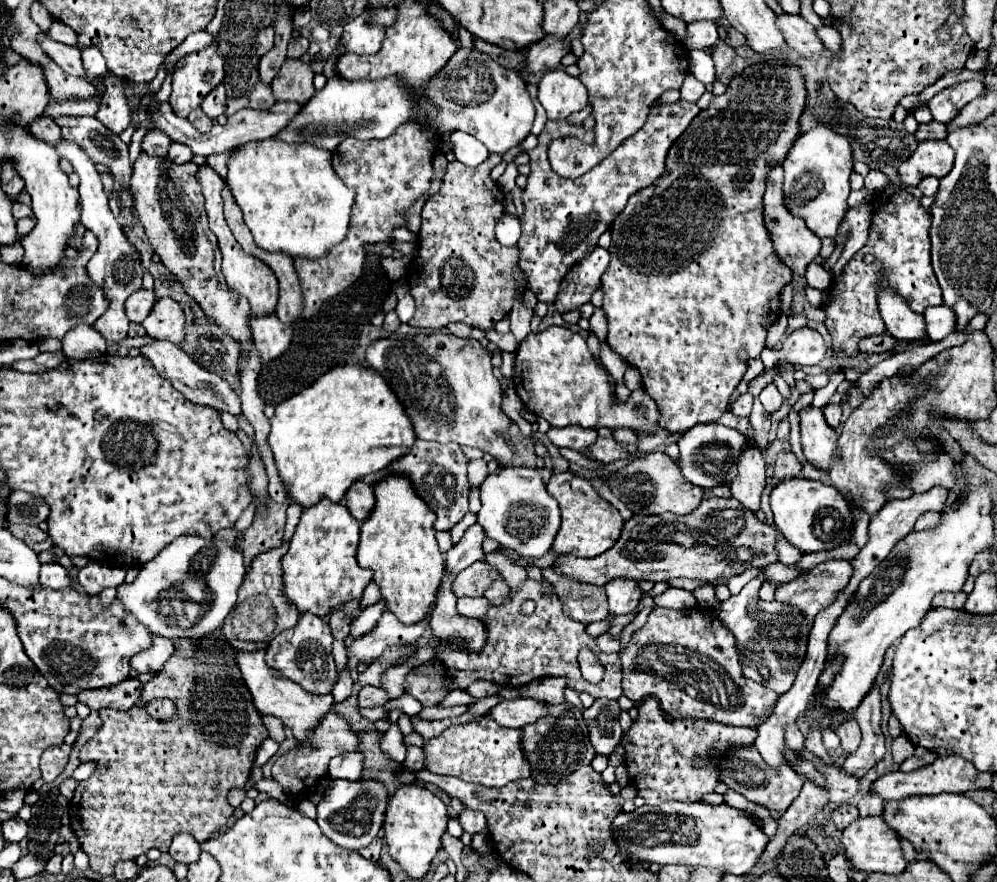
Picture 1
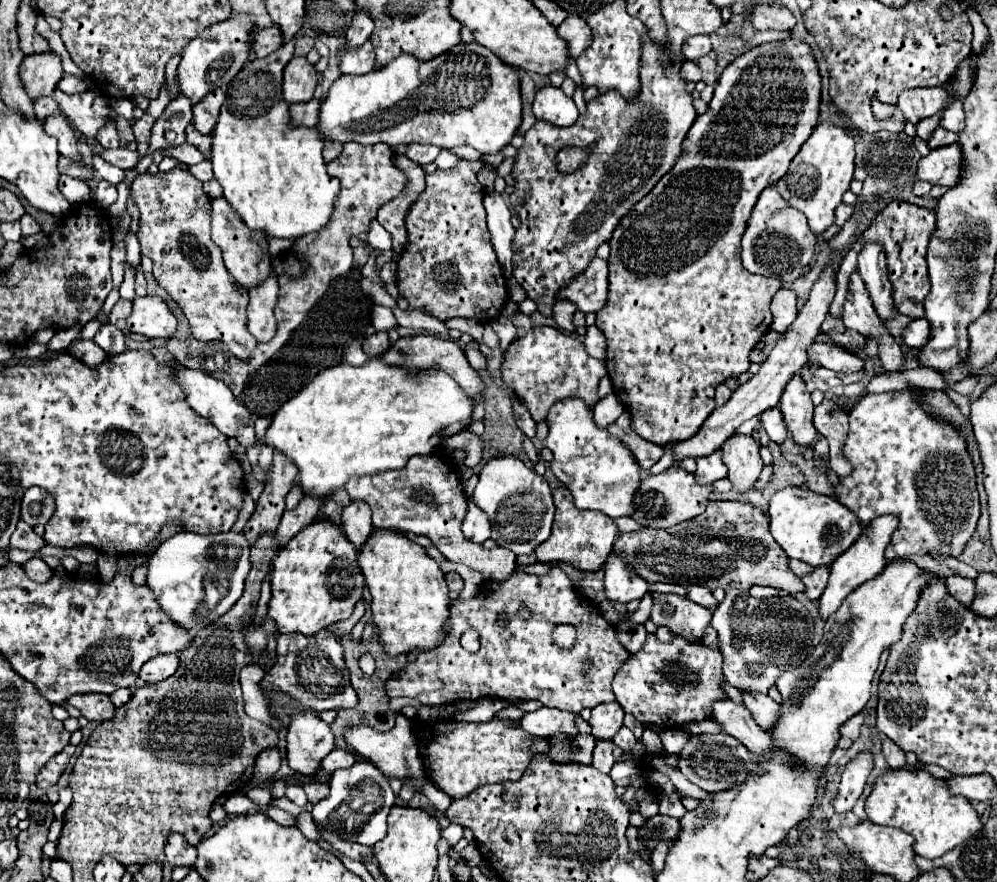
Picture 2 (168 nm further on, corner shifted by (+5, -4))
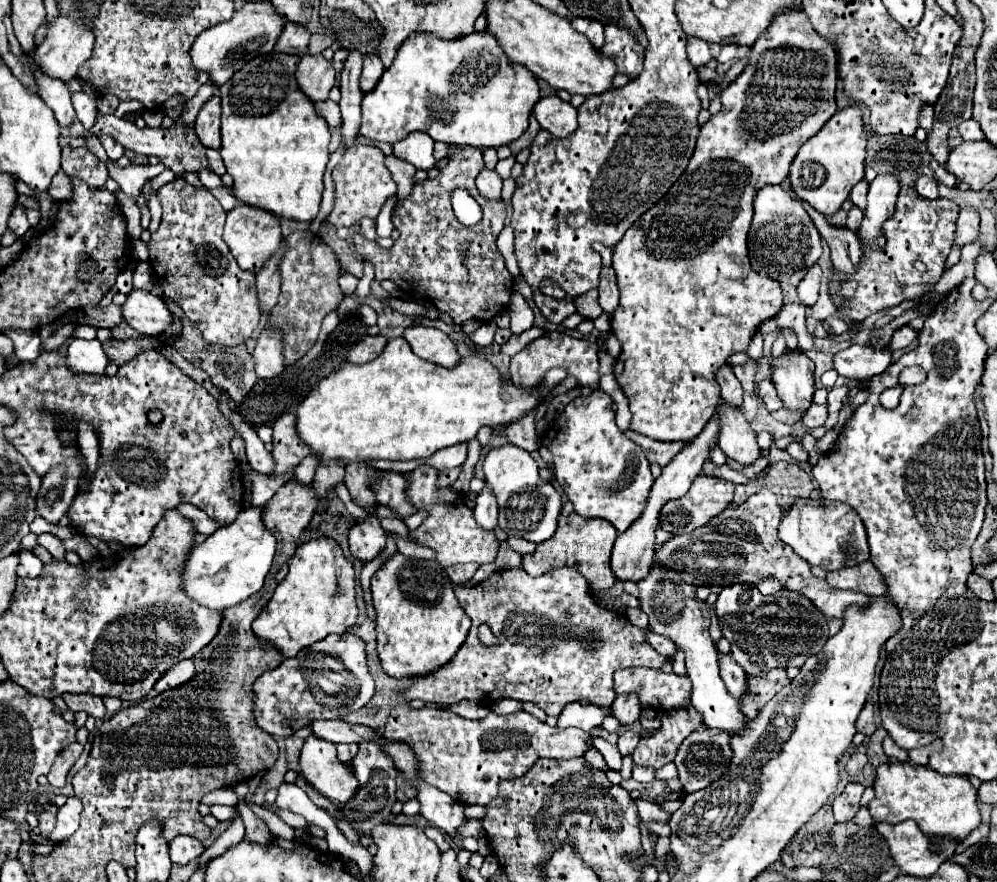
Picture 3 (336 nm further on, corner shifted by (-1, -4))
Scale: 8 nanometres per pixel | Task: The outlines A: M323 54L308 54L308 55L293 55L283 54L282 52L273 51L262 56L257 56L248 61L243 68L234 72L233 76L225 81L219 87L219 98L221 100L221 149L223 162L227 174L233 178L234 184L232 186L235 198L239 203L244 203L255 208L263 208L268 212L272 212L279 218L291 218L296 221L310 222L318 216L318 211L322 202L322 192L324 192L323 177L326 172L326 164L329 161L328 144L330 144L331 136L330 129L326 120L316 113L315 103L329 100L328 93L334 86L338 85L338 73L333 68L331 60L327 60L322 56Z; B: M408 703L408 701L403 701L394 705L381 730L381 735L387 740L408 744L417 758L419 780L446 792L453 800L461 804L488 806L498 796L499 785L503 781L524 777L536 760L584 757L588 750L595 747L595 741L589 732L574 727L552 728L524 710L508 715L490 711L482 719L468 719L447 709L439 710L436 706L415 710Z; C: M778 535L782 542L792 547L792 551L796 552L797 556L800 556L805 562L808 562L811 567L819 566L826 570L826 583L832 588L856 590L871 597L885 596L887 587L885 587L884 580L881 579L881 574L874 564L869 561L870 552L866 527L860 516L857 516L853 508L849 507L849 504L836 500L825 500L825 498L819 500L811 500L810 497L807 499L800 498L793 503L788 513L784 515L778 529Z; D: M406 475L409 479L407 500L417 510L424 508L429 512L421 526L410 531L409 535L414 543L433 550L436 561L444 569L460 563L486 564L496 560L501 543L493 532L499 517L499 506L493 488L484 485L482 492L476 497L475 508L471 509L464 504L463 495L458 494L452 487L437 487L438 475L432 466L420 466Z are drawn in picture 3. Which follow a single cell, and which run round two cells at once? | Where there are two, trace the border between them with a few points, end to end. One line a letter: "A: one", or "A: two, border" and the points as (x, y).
A: two, border (301, 55), (296, 67), (295, 79), (299, 89), (314, 103)
B: one
C: two, border (868, 561), (857, 566), (847, 566), (827, 572)
D: two, border (473, 509), (472, 513), (475, 521), (481, 527), (492, 531)

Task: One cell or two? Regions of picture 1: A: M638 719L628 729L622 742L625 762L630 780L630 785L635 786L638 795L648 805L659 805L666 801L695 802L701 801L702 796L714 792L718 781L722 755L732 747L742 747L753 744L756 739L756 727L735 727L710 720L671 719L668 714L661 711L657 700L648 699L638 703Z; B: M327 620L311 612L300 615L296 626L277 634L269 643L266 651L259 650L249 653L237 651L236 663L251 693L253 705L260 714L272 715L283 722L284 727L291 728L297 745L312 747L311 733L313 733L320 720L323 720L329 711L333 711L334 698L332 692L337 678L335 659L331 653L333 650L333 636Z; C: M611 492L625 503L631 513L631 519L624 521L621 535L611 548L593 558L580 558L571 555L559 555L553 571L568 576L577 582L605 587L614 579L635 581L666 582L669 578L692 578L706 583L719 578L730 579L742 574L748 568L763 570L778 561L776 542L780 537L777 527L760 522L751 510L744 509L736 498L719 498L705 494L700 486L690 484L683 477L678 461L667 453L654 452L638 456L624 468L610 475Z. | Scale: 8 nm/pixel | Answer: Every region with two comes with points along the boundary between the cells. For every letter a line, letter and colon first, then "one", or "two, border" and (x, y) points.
A: one
B: two, border (264, 651), (263, 659), (272, 669), (294, 681), (304, 690), (311, 694), (329, 693)
C: two, border (706, 495), (698, 506), (684, 515), (670, 511), (650, 515), (641, 513), (634, 515)

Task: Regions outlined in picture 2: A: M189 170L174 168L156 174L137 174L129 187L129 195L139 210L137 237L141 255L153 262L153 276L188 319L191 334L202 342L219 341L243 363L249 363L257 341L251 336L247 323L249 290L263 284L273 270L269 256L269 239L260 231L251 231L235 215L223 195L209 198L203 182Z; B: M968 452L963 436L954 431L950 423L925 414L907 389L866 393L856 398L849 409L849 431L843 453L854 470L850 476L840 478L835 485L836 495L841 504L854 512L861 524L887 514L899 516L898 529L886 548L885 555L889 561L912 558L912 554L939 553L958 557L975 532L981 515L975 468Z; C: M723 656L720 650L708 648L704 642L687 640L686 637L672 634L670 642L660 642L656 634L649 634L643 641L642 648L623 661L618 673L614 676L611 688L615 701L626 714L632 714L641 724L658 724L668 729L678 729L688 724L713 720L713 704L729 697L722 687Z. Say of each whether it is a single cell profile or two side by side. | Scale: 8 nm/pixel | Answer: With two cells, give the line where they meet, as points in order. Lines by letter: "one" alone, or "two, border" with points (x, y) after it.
A: two, border (211, 199), (210, 238), (220, 250), (227, 272), (248, 291)
B: one
C: one

